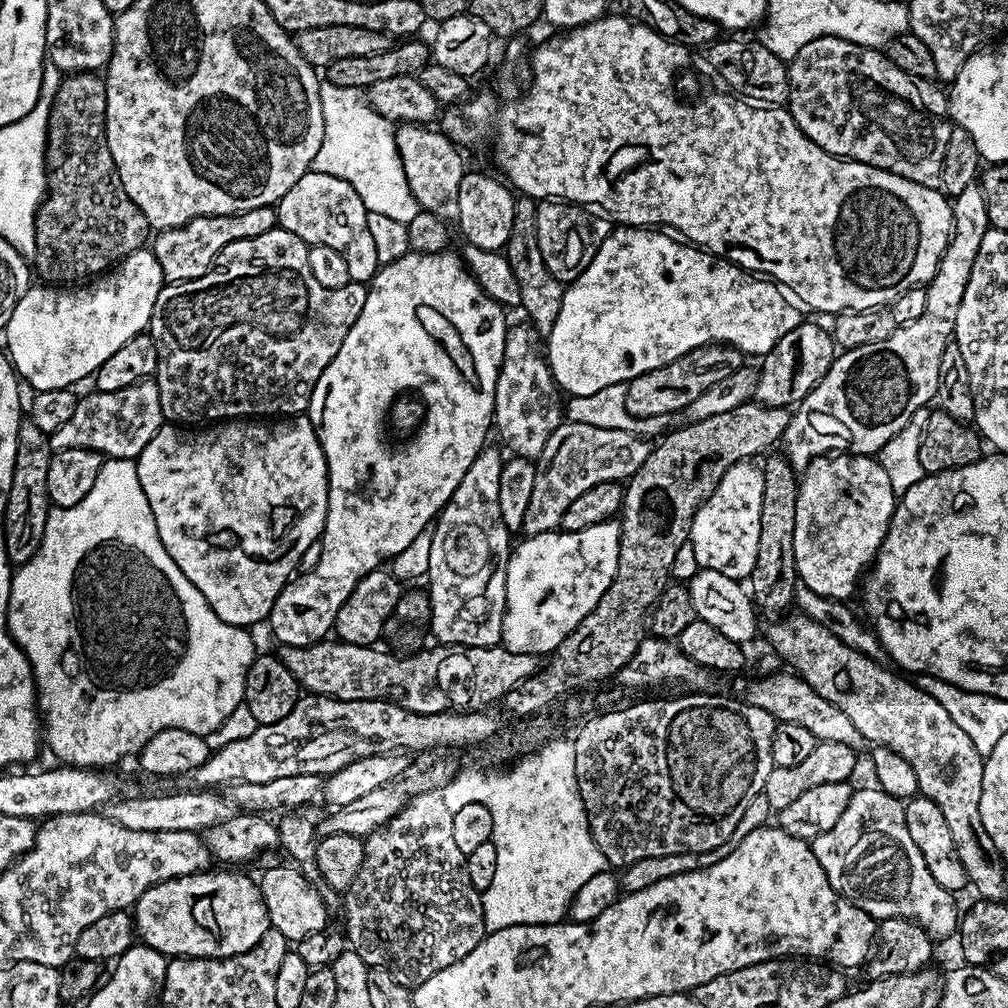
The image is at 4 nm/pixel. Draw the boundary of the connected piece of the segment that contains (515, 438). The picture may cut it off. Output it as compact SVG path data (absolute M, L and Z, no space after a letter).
M513 323L506 334L506 350L496 383L492 414L495 435L500 435L499 443L505 449L508 447L512 456L535 461L546 442L550 442L550 434L554 434L562 422L562 392L548 368L541 341L540 344L536 341L536 329L524 324Z

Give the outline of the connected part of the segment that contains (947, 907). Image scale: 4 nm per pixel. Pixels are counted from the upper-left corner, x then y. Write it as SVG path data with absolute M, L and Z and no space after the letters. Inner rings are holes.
M879 786L859 788L853 791L846 810L842 810L842 818L830 826L815 840L811 841L814 858L826 870L826 878L838 895L846 897L851 904L857 904L866 914L876 917L877 921L886 918L906 918L916 920L933 938L948 936L957 931L961 909L956 909L957 897L947 892L938 882L934 882L934 874L926 870L926 858L922 858L922 850L914 846L914 838L910 838L910 830L906 830L905 801L886 794Z

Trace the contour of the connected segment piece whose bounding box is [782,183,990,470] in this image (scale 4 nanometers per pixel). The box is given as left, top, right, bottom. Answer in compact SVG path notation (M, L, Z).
M979 183L966 186L962 194L951 201L952 237L938 262L938 270L934 278L927 284L926 310L922 318L914 318L914 322L896 327L890 338L882 338L882 342L870 342L866 346L843 349L836 360L826 370L822 382L806 394L806 398L795 405L792 421L786 426L782 441L783 451L788 463L796 470L807 468L811 460L829 454L851 454L853 456L875 457L918 414L927 409L928 403L936 400L939 382L939 367L942 366L942 354L946 346L953 343L956 335L956 319L958 306L962 306L962 294L966 294L966 282L970 282L970 270L974 270L974 258L978 258L978 246L982 246L982 238L986 238L989 230L988 211L986 210L986 194Z

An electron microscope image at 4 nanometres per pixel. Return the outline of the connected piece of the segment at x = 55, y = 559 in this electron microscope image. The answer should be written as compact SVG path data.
M105 459L98 478L94 478L94 486L90 486L90 494L86 494L86 498L82 498L78 506L53 507L49 511L38 554L34 554L30 562L19 565L13 571L8 599L8 633L24 651L32 667L36 702L42 713L42 740L46 748L56 754L61 765L93 770L107 769L112 766L108 764L116 764L127 756L135 757L146 746L146 742L154 738L154 734L167 728L190 730L190 734L202 737L216 730L233 713L234 708L244 702L248 671L258 655L251 631L222 622L222 618L214 614L206 598L202 598L194 582L190 582L190 578L186 578L186 574L178 570L174 558L166 554L166 546L162 546L158 538L158 526L154 522L150 502L146 502L142 482L138 482L135 460Z

